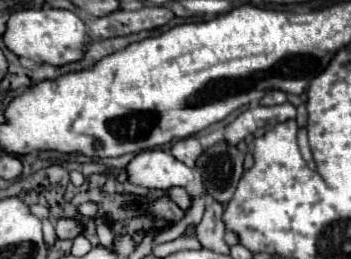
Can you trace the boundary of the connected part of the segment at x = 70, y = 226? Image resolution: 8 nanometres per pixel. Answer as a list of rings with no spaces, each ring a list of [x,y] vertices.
[[[58,219],[56,221],[56,237],[58,239],[74,239],[80,233],[80,225],[72,219]]]

